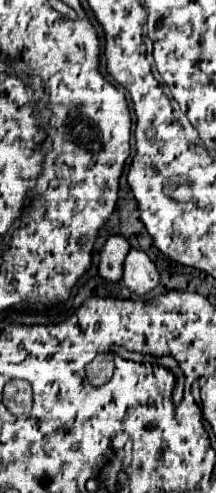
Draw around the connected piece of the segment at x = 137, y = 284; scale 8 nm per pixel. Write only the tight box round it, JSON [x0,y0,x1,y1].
[123,249,159,297]

